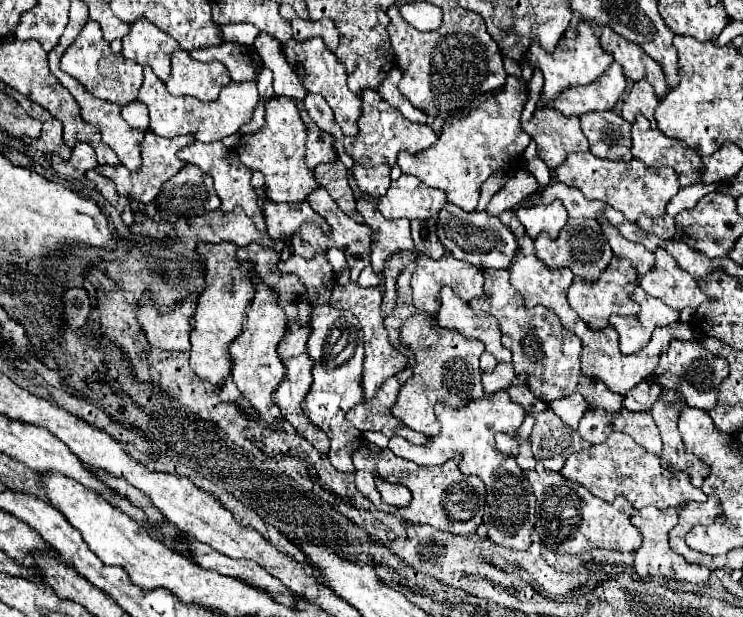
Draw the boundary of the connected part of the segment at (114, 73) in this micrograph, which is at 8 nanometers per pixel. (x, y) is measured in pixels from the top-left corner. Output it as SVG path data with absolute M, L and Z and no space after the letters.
M92 20L86 22L76 42L70 44L70 48L64 52L60 60L60 68L72 78L76 78L92 96L118 106L126 106L134 102L138 94L138 86L142 84L142 66L122 58L120 54L114 54L110 50L110 44L106 44L106 40L102 38L100 26Z

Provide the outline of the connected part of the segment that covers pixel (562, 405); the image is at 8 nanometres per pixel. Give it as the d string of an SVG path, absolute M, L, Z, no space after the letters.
M572 394L566 398L554 400L554 402L550 402L550 408L554 410L554 414L558 414L562 418L562 422L572 426L574 430L578 428L582 414L588 410L588 406L586 406L586 402L582 402L580 394Z

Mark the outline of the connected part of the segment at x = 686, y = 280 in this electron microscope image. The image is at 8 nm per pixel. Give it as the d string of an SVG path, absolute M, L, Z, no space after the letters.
M658 248L654 254L656 254L654 270L640 278L640 286L650 296L660 298L666 306L670 306L674 310L698 308L706 300L698 282L690 274L686 274L666 254L666 250Z

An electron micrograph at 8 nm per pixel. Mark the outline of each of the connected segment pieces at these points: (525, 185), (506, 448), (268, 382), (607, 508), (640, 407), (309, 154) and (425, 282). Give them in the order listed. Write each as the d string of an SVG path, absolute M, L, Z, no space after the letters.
M518 170L518 174L498 192L486 206L486 214L500 216L502 212L518 206L526 196L538 188L536 178L528 170Z
M498 432L496 434L496 450L500 450L502 454L508 454L508 456L518 456L518 442L510 434Z
M252 278L254 284L254 298L250 302L250 310L246 316L244 330L230 342L228 354L232 360L232 380L242 392L242 396L250 402L250 406L256 410L256 414L268 422L268 426L280 424L280 410L272 402L272 392L278 388L278 382L284 378L286 370L276 354L276 346L286 334L286 316L282 314L282 308L276 304L274 290L266 288L258 278Z
M524 472L528 482L536 494L536 530L540 532L542 544L556 554L562 556L582 556L594 548L614 550L614 552L634 552L642 536L638 528L630 522L634 512L632 506L626 506L622 498L616 498L612 504L602 502L600 498L592 496L584 486L562 478L558 472Z
M648 380L640 382L624 396L624 408L630 412L646 412L654 406L658 394L660 394L660 386L656 382L648 382Z
M298 102L300 110L302 110L302 118L308 126L308 148L306 148L306 164L310 168L314 168L316 164L320 164L322 160L334 160L336 152L332 148L332 136L326 134L324 130L318 130L318 126L314 126L314 122L310 122L310 118L306 118L306 110L302 106L302 102Z
M444 254L440 260L432 260L432 258L418 258L416 262L416 272L412 276L412 298L414 298L414 306L418 312L426 312L432 318L436 318L438 310L440 310L440 290L444 286L450 286L464 302L470 302L474 298L482 296L482 284L484 284L484 274L480 268L470 266L464 260L456 260L452 258L452 254Z

